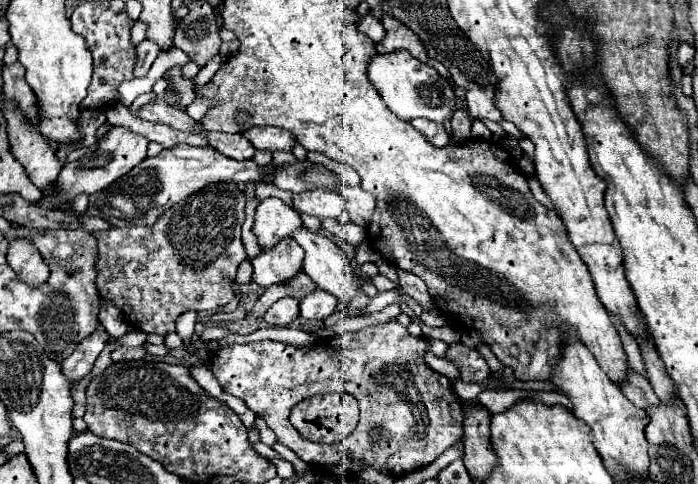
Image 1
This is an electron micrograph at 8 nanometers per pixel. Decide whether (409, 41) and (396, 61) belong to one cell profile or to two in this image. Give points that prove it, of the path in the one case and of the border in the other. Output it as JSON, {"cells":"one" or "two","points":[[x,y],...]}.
{"cells":"two","points":[[376,53],[390,54],[397,50],[410,52],[417,60],[430,64],[441,76],[450,80]]}

